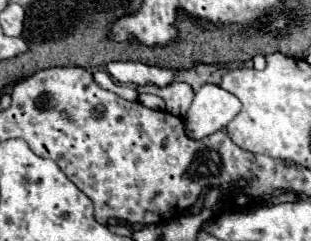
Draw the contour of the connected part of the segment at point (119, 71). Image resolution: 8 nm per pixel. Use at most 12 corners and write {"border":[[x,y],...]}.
{"border":[[109,62],[119,84],[167,86],[179,70],[143,62]]}

